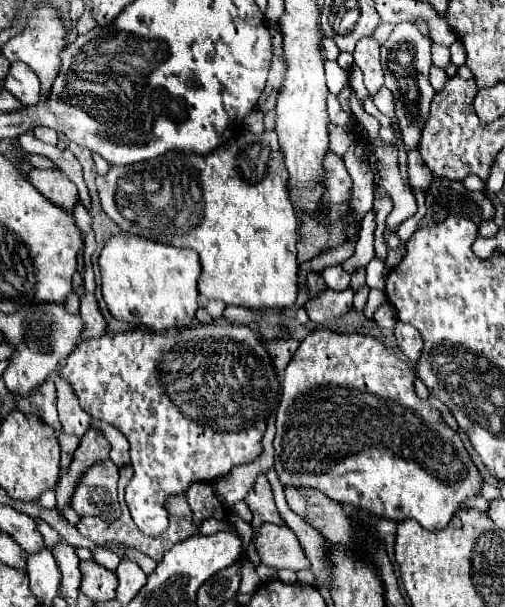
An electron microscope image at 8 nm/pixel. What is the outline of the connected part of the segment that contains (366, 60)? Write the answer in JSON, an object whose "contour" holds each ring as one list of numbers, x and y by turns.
{"contour":[[364,37,358,41,354,51,354,63,364,73,364,85,370,95,376,95,384,85,384,73,380,63,380,45,372,37]]}

